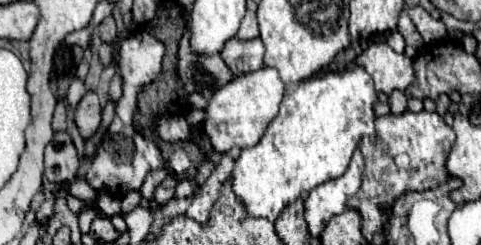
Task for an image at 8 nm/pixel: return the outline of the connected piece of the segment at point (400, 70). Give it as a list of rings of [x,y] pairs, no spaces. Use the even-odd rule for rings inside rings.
[[[372,44],[366,48],[356,62],[364,62],[374,78],[378,92],[392,94],[394,90],[406,90],[414,82],[412,60],[404,54],[396,54],[388,44]]]

